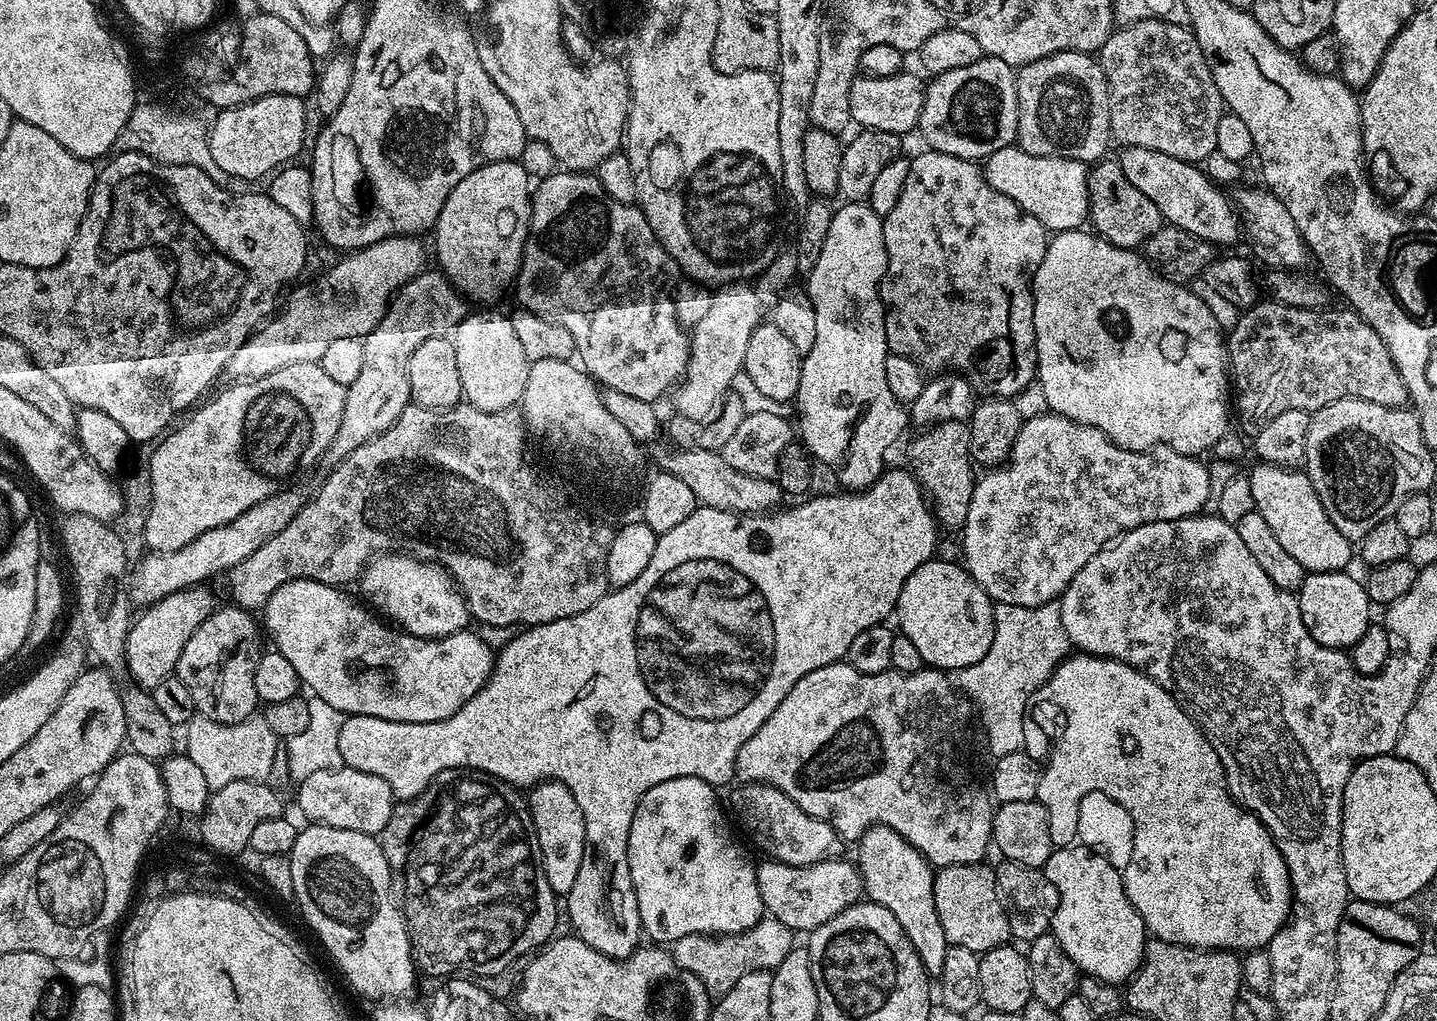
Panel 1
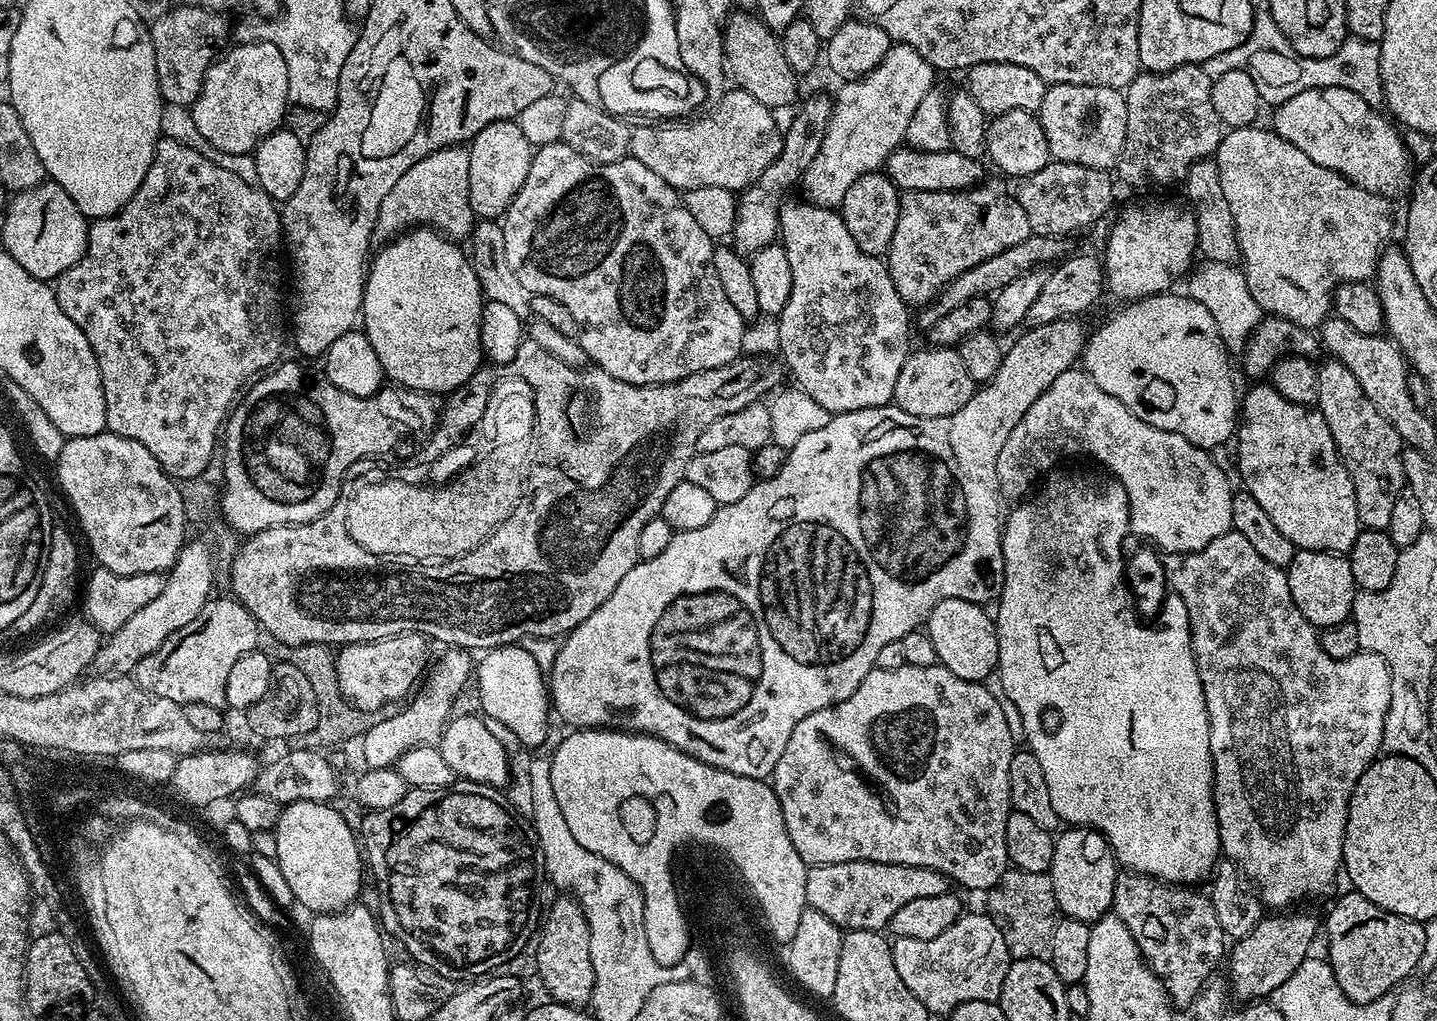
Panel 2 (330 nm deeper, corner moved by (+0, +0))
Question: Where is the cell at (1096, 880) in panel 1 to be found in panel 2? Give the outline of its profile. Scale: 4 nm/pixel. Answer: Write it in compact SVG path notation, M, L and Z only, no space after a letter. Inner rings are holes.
M1068 826L1059 835L1055 837L1050 869L1057 909L1069 920L1081 920L1091 925L1109 915L1114 898L1114 882L1118 875L1116 853L1101 832L1094 828Z

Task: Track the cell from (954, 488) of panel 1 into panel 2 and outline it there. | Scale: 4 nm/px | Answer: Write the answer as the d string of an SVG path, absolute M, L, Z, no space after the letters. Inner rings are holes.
M924 346L921 352L913 351L905 358L897 385L893 390L896 407L922 418L942 418L954 414L970 402L978 384L967 373L956 348L933 348Z

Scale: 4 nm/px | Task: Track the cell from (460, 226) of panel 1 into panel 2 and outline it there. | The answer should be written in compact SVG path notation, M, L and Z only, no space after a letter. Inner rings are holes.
M516 120L490 122L470 142L470 206L477 217L500 218L508 211L516 191L530 174L534 146Z

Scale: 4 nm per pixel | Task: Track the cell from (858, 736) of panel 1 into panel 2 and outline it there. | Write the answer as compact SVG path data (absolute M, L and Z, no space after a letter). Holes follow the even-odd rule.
M939 662L934 666L904 664L898 670L875 667L870 674L866 674L866 678L858 686L858 690L850 694L850 698L802 718L802 722L794 726L794 734L790 734L790 742L786 742L782 758L778 758L778 766L774 766L770 783L782 806L782 818L786 822L790 842L794 842L794 850L798 850L804 863L811 866L869 860L883 864L905 864L911 868L922 866L938 870L953 885L961 884L964 888L981 890L993 888L1010 867L1006 850L1006 818L1014 810L1010 798L1010 758L1018 748L1010 729L1006 727L1005 705L1001 697L995 691L992 693L988 686L978 680L958 678Z

